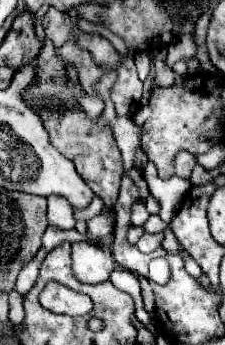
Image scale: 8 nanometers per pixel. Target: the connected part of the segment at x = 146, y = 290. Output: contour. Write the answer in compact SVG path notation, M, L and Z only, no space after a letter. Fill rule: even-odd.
M139 278L139 282L141 282L141 294L143 297L143 302L145 304L145 309L150 315L153 315L156 306L150 281L145 280L145 278Z

